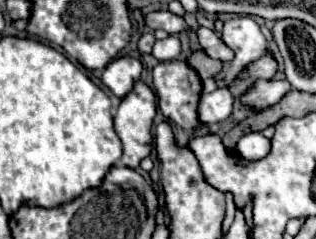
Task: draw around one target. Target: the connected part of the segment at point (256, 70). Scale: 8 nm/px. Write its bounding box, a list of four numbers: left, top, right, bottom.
[229,51,277,97]

